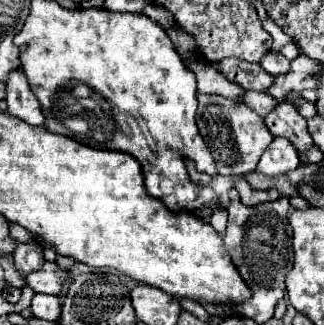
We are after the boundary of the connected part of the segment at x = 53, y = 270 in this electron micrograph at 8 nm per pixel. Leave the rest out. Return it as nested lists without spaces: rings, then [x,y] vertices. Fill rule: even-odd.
[[[46,261],[40,271],[26,275],[26,285],[30,285],[36,293],[56,295],[56,291],[60,291],[60,287],[64,283],[64,275],[66,275],[66,271],[60,269],[54,261]]]

